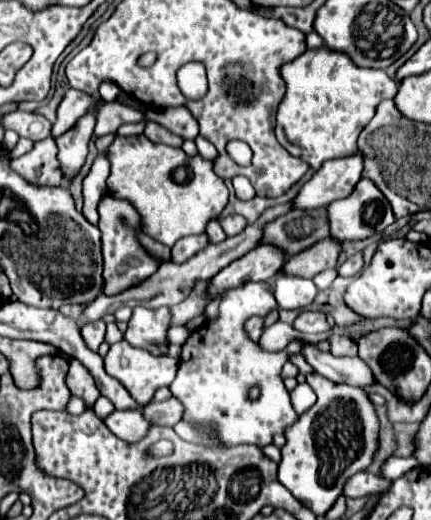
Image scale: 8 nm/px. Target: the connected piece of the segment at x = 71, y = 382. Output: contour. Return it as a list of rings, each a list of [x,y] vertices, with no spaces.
[[[71,360],[71,368],[69,368],[69,374],[67,374],[67,386],[73,388],[71,392],[75,396],[81,396],[87,404],[91,404],[89,392],[97,392],[93,376],[89,376],[89,370],[79,360]]]

